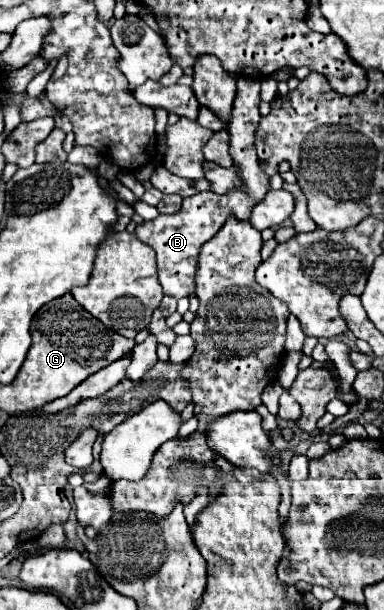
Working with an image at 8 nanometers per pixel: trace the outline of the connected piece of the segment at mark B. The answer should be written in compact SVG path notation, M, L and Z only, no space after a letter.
M240 77L238 93L232 107L232 119L228 123L228 133L230 133L230 155L234 159L234 167L238 167L238 177L242 185L230 189L226 195L204 191L192 197L186 197L178 213L158 215L154 221L144 221L134 231L138 239L148 239L148 245L156 251L158 279L160 279L160 285L164 287L164 299L160 303L164 317L176 311L178 299L190 297L194 293L194 275L196 275L200 247L206 241L210 241L230 217L236 217L238 221L248 221L254 205L260 203L270 191L270 177L260 169L256 147L254 147L254 135L260 123L258 105L260 105L260 81L252 77Z

